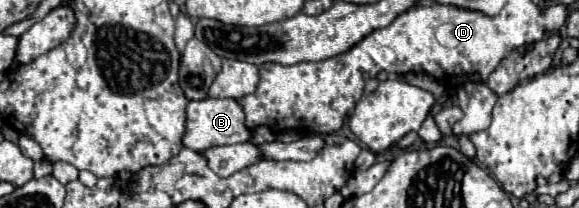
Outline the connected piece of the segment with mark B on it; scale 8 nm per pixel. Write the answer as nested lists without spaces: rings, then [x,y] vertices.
[[[207,98],[199,102],[187,104],[187,130],[183,136],[183,144],[191,150],[205,152],[213,146],[225,144],[241,144],[251,140],[251,130],[245,126],[243,106],[233,98]]]

